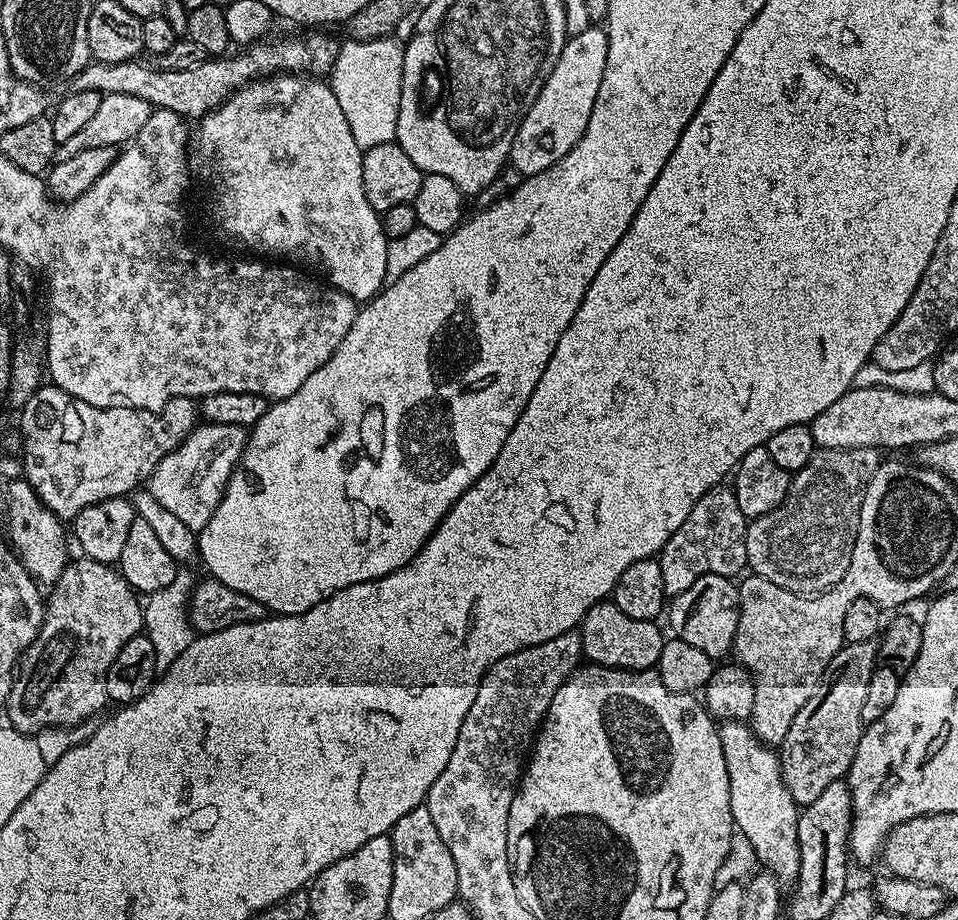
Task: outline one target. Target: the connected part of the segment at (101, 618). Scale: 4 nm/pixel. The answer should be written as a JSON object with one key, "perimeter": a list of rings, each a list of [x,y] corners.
{"perimeter":[[[81,555],[79,559],[69,559],[68,564],[62,570],[62,574],[56,579],[56,583],[51,585],[49,592],[52,593],[47,593],[46,596],[42,626],[38,630],[34,642],[30,642],[28,649],[20,655],[20,662],[17,664],[16,671],[12,677],[12,689],[6,701],[6,707],[8,707],[7,723],[11,727],[17,728],[19,732],[37,734],[47,728],[71,728],[91,721],[93,719],[91,716],[95,712],[102,711],[104,704],[107,705],[109,703],[109,698],[106,694],[106,674],[110,670],[110,665],[114,662],[114,658],[118,658],[118,650],[122,650],[122,646],[126,646],[126,642],[130,642],[130,638],[141,635],[144,626],[144,606],[136,589],[128,585],[123,574],[113,565],[92,560],[86,555]]]}

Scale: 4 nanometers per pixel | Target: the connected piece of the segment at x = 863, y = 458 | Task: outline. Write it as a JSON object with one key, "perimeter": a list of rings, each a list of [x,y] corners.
{"perimeter":[[[822,448],[819,449],[810,458],[810,462],[806,462],[806,466],[802,466],[802,470],[798,470],[792,476],[792,488],[788,491],[788,496],[780,507],[775,508],[773,512],[767,512],[761,516],[755,517],[748,525],[748,533],[746,534],[746,558],[748,559],[747,567],[751,569],[757,576],[764,576],[770,582],[774,582],[774,586],[782,586],[791,592],[799,592],[801,594],[815,594],[817,592],[825,592],[828,588],[833,588],[840,579],[846,574],[846,570],[850,566],[850,554],[854,550],[854,542],[858,534],[858,526],[860,525],[860,507],[864,501],[864,495],[868,489],[868,484],[874,478],[874,474],[878,470],[878,466],[882,463],[882,452],[878,448]]]}

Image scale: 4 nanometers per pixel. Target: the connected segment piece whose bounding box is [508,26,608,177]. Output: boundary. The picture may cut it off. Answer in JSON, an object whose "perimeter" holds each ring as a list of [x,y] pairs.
{"perimeter":[[[589,26],[582,34],[569,36],[550,78],[544,80],[538,98],[528,107],[516,131],[508,159],[521,177],[554,166],[586,134],[586,122],[590,122],[590,110],[594,110],[594,98],[598,98],[598,86],[602,86],[607,57],[608,33],[603,27]]]}

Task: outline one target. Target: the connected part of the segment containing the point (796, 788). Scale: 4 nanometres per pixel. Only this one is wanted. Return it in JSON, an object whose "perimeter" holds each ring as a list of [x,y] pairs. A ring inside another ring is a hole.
{"perimeter":[[[876,640],[845,644],[838,654],[834,654],[810,702],[806,702],[806,706],[798,710],[798,718],[790,722],[790,730],[786,730],[786,738],[778,755],[786,790],[790,790],[790,798],[794,798],[797,806],[815,802],[822,790],[830,786],[830,782],[847,777],[860,741],[860,719],[866,699],[866,686],[870,686],[870,674],[876,667]]]}

